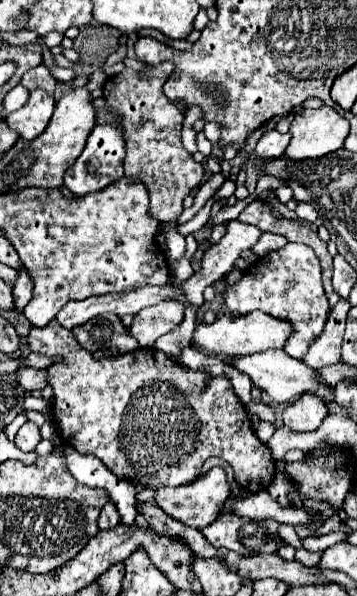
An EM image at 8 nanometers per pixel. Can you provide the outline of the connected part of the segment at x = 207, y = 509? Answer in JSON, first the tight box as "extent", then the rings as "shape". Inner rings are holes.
{"extent":[155,467,231,531],"shape":[[[213,467],[207,475],[199,477],[197,481],[193,481],[193,483],[189,483],[185,487],[161,487],[161,489],[157,489],[155,503],[167,515],[171,515],[173,519],[177,519],[177,521],[201,531],[201,529],[205,529],[209,523],[213,523],[219,517],[221,505],[223,505],[223,501],[229,495],[231,495],[231,489],[229,489],[225,471],[221,467]]]}

